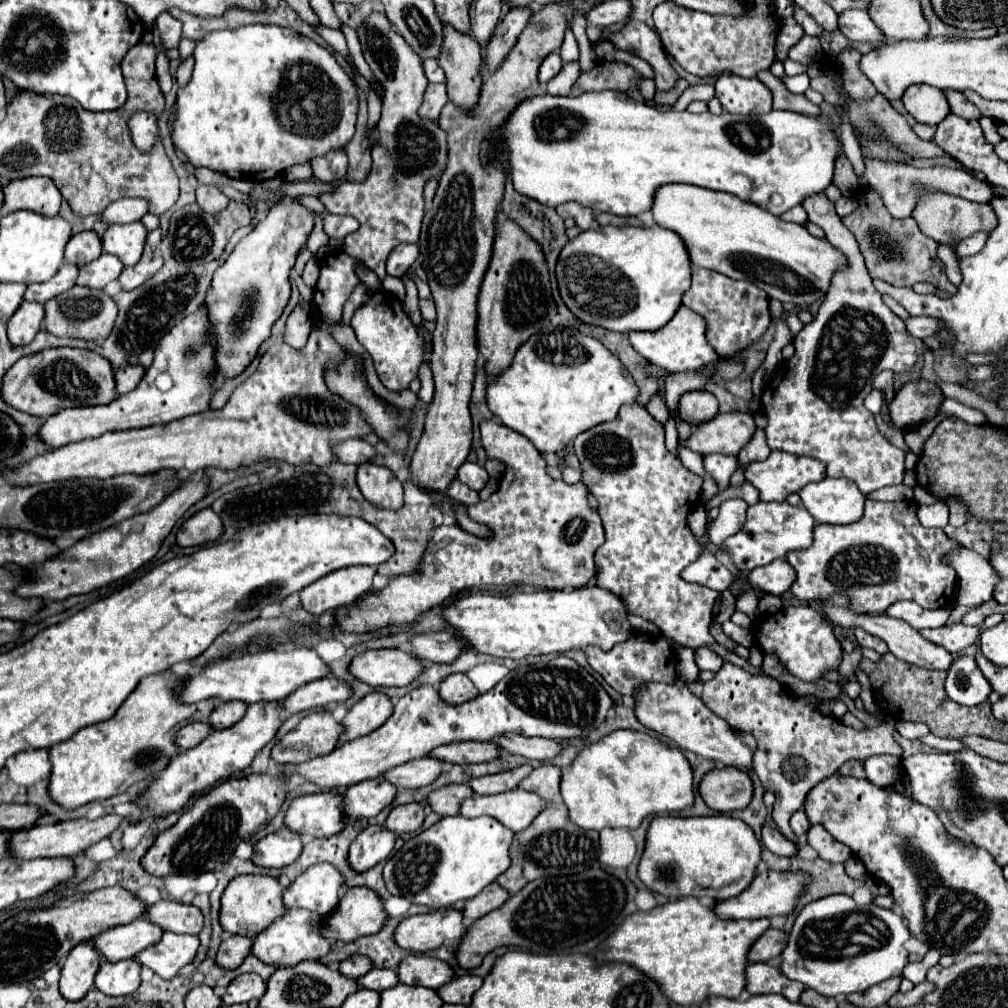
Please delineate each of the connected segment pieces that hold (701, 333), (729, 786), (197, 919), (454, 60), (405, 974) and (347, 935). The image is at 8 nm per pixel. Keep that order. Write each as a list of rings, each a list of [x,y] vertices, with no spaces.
[[[681,304],[677,314],[663,328],[653,332],[631,332],[629,342],[643,358],[647,358],[657,368],[663,368],[665,372],[699,372],[705,366],[715,364],[715,358],[719,358],[717,352],[707,342],[705,330],[707,330],[705,318]]]
[[[713,768],[703,776],[699,794],[711,810],[733,812],[751,802],[753,784],[747,772],[739,772],[737,768]]]
[[[161,900],[153,906],[147,906],[143,914],[151,924],[157,924],[163,930],[177,934],[199,934],[203,926],[203,914],[199,908],[181,902]]]
[[[443,22],[443,48],[441,48],[441,54],[439,54],[437,62],[447,74],[449,100],[453,100],[455,104],[459,104],[463,108],[473,108],[475,100],[479,100],[479,88],[481,88],[479,68],[483,64],[481,46],[475,44],[475,38],[469,36],[469,34],[463,34],[463,32],[455,30],[451,24]]]
[[[409,954],[399,962],[397,978],[401,984],[425,986],[437,990],[439,986],[447,984],[453,978],[453,970],[439,958],[431,958],[425,954],[421,956]]]
[[[361,886],[349,888],[341,898],[337,908],[323,920],[321,936],[327,940],[351,942],[359,936],[375,934],[385,924],[387,914],[383,910],[381,898]]]

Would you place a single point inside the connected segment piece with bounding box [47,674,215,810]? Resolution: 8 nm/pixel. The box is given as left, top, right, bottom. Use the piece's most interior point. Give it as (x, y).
(102, 760)

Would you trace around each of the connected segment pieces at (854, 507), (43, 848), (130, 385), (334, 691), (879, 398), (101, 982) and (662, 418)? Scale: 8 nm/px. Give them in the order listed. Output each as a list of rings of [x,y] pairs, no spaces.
[[[823,478],[811,482],[799,496],[817,522],[851,524],[863,516],[865,496],[847,478]]]
[[[105,814],[105,816],[97,818],[97,820],[79,818],[79,820],[55,822],[55,824],[47,824],[47,826],[33,826],[29,830],[11,832],[9,834],[9,854],[13,858],[21,858],[21,860],[31,860],[31,858],[57,858],[57,856],[73,858],[73,856],[81,854],[85,848],[89,848],[91,844],[97,844],[101,838],[109,836],[121,822],[123,822],[121,816]]]
[[[133,364],[117,368],[115,370],[115,392],[117,392],[117,396],[131,392],[139,384],[143,374],[145,374],[145,368],[133,366]]]
[[[319,678],[315,682],[299,686],[287,700],[279,702],[285,714],[299,714],[311,708],[325,708],[331,702],[343,702],[351,696],[349,684],[337,680],[337,678]]]
[[[873,390],[873,392],[865,398],[865,406],[867,406],[873,414],[877,414],[877,412],[881,410],[881,406],[883,406],[883,394],[881,394],[879,390]]]
[[[121,960],[115,964],[103,962],[95,986],[107,996],[127,996],[139,988],[139,972],[141,964],[135,964],[135,960]]]
[[[655,394],[649,402],[647,402],[647,412],[655,418],[655,420],[659,420],[661,424],[663,422],[667,422],[667,416],[669,416],[669,412],[667,412],[667,406],[663,404],[663,400],[661,400],[661,396],[659,394]]]

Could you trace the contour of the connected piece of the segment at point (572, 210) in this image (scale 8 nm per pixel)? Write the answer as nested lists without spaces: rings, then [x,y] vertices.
[[[575,202],[559,206],[557,212],[563,218],[573,218],[575,226],[581,230],[589,230],[595,224],[595,212],[591,208],[583,208],[581,204],[575,204]]]

